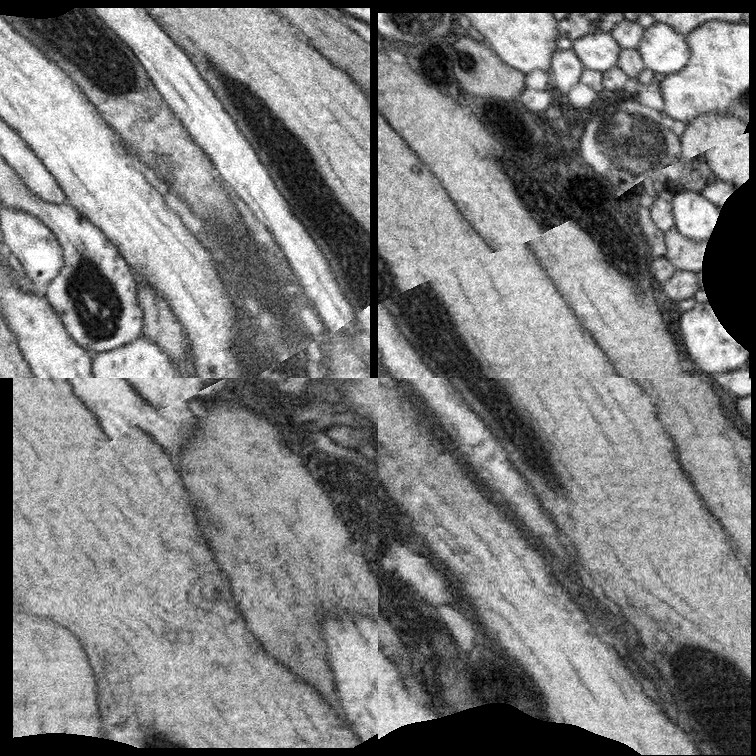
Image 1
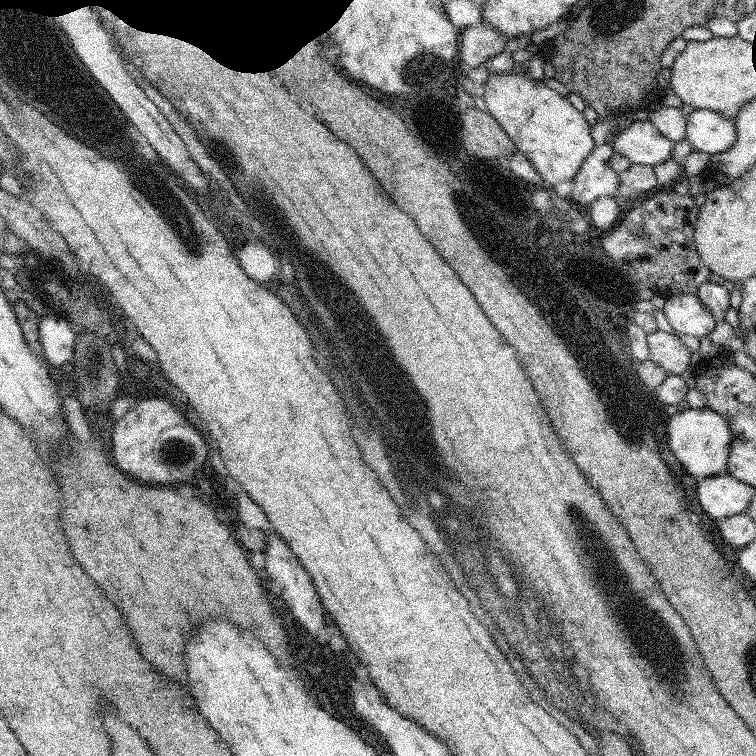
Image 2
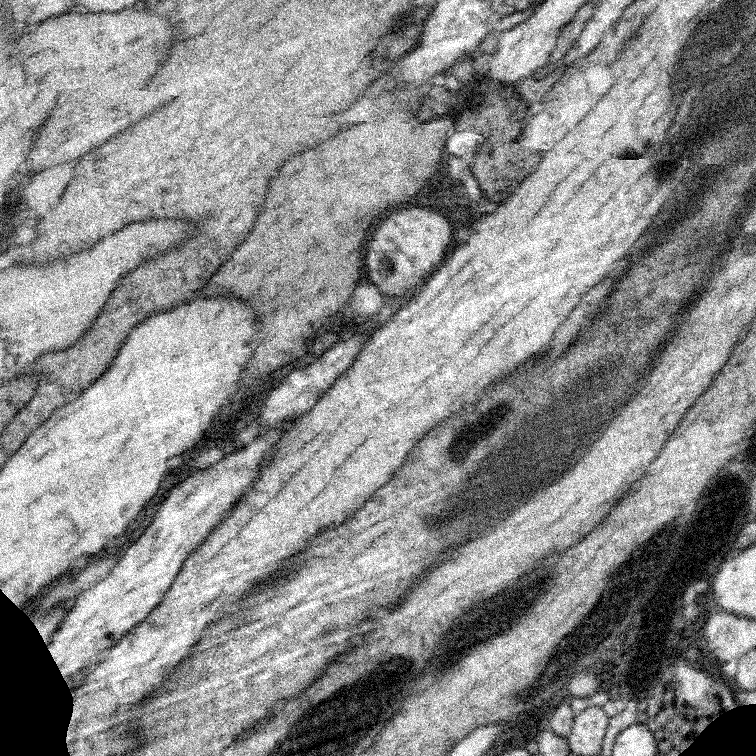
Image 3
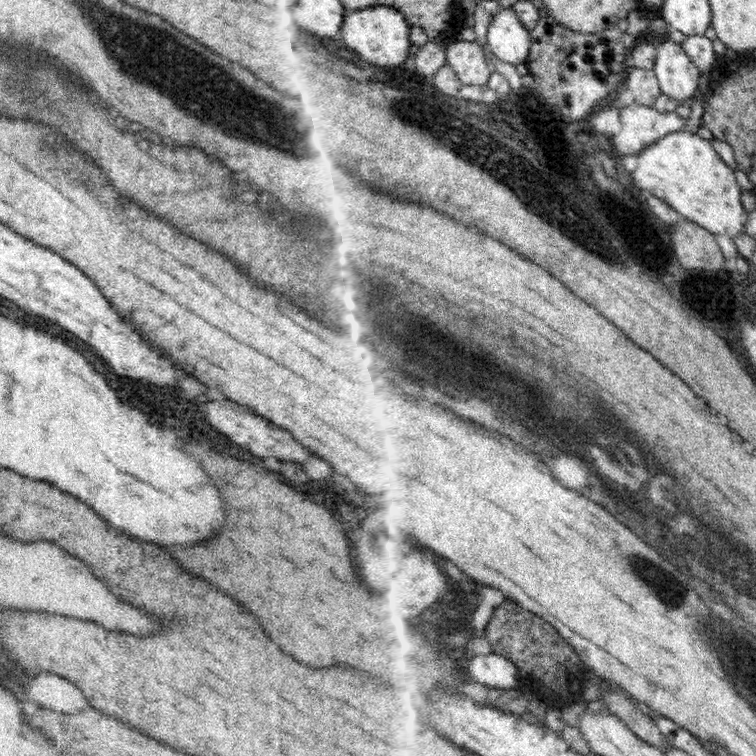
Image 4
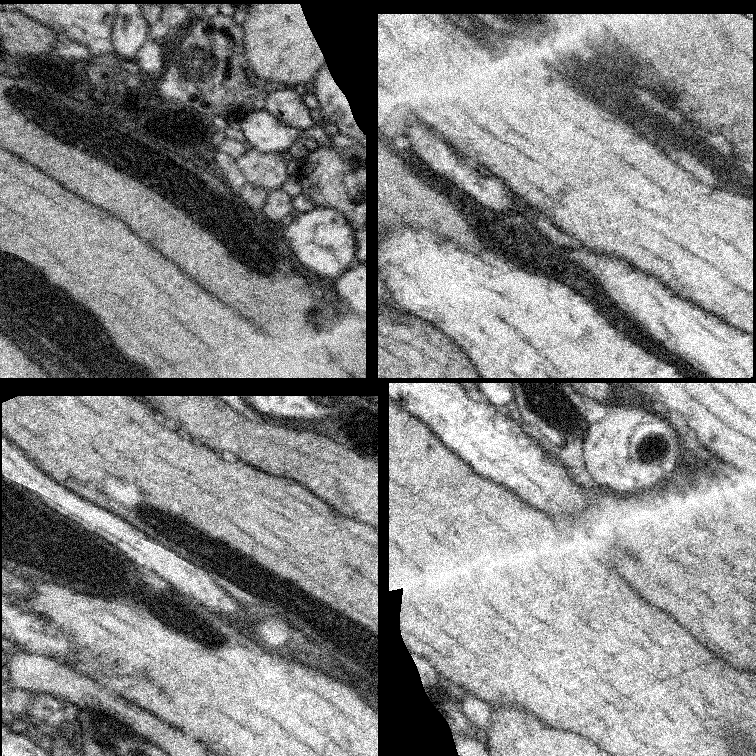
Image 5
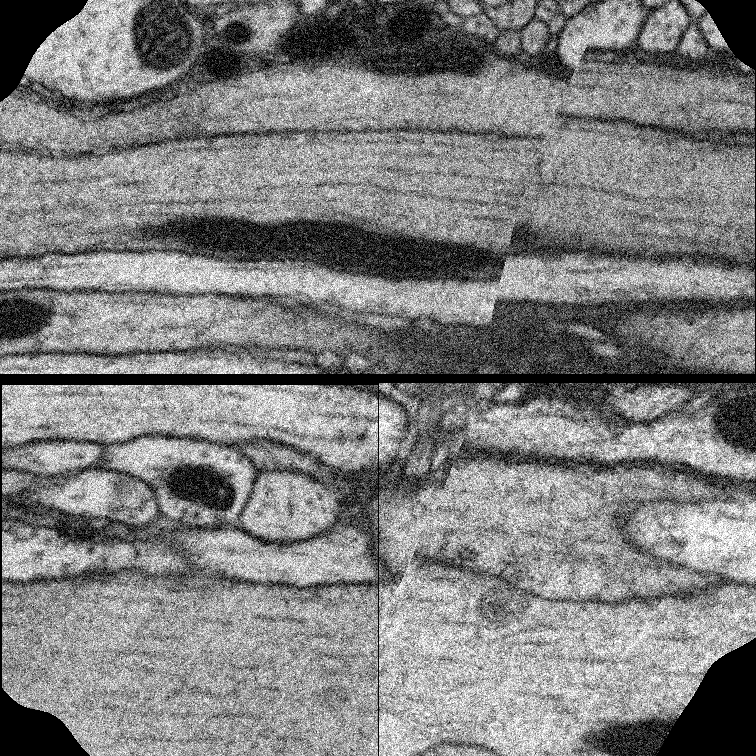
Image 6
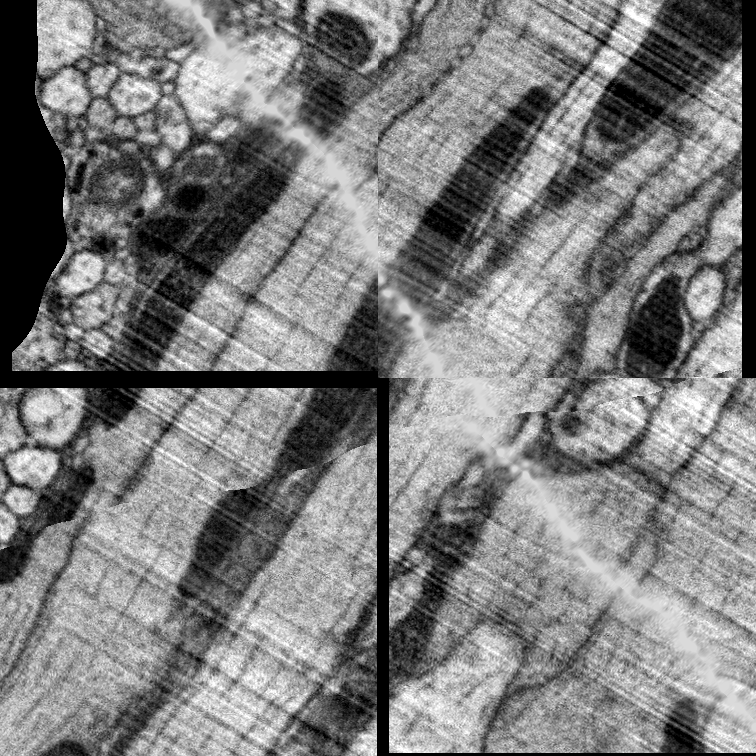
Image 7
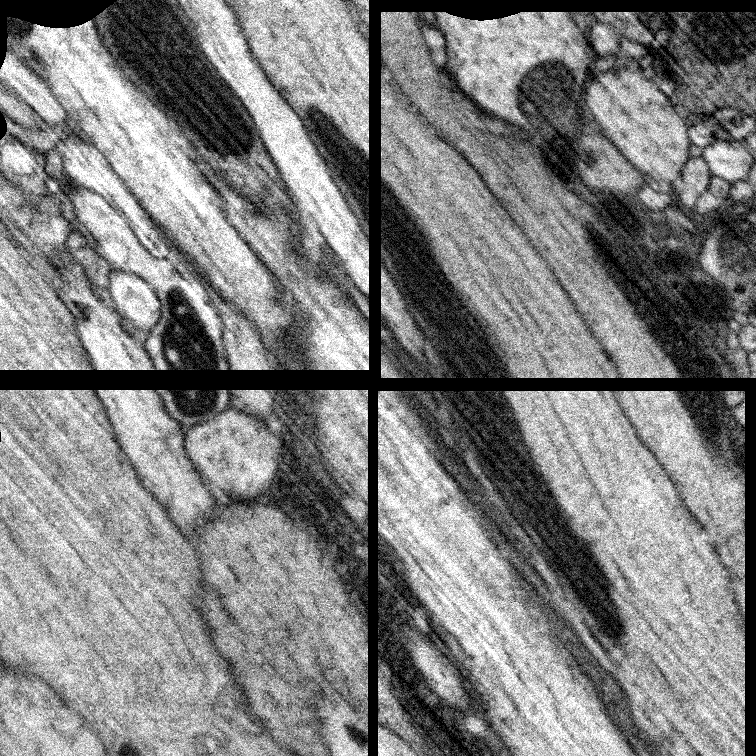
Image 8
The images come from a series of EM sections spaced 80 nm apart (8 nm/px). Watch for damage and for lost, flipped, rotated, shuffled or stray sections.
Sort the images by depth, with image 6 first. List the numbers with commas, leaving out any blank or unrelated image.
6, 1, 8, 7, 5, 2, 4, 3

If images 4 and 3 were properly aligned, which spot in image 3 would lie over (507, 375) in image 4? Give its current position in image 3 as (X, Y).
(553, 417)

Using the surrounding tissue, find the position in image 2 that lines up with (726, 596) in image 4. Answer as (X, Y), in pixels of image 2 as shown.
(131, 109)

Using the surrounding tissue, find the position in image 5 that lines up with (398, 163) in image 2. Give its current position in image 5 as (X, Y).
(337, 476)

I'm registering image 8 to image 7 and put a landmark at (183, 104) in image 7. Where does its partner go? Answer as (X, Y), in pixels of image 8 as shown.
(689, 169)

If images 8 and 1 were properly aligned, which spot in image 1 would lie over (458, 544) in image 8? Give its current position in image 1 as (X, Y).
(405, 424)

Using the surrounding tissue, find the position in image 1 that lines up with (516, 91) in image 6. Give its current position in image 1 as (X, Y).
(624, 306)

